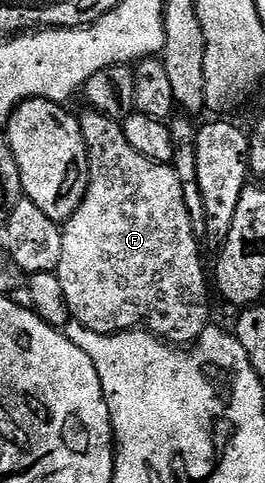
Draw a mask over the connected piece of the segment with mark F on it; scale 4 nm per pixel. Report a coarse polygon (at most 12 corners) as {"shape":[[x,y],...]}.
{"shape":[[79,120],[56,272],[91,331],[188,347],[211,277],[179,175]]}

